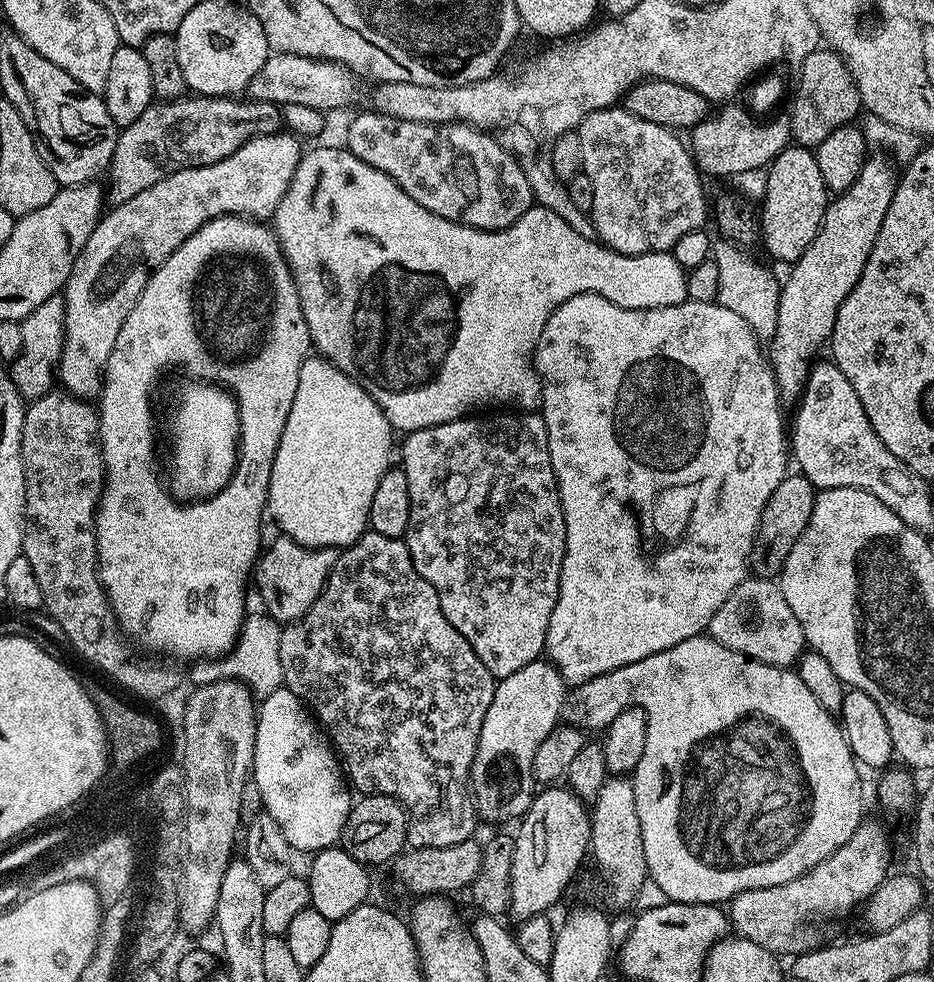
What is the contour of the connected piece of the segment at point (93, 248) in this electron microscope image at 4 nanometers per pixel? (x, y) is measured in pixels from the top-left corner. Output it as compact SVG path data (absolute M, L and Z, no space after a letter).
M281 130L269 136L256 136L246 142L230 158L222 158L222 162L214 162L210 166L183 168L158 182L154 186L146 186L142 194L134 194L126 202L115 205L101 215L96 229L90 234L84 249L74 262L68 281L64 284L64 349L58 365L58 380L67 391L73 392L81 400L95 401L100 395L104 383L103 368L108 365L110 350L114 350L114 341L118 339L118 330L122 330L122 322L126 322L126 314L134 310L134 302L142 294L146 282L153 272L190 234L194 234L208 220L219 216L246 216L261 222L271 221L276 213L278 202L282 202L282 194L290 186L294 178L294 170L302 155L301 141L291 132Z

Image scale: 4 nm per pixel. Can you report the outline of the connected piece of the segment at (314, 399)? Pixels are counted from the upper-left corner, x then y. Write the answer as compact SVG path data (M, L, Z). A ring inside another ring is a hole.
M319 354L309 355L298 374L298 390L294 390L294 406L286 418L278 450L274 454L274 470L270 470L267 515L276 519L279 531L307 548L349 548L368 528L370 502L382 474L390 467L388 455L394 446L394 429L382 414L378 402L358 386L331 360Z

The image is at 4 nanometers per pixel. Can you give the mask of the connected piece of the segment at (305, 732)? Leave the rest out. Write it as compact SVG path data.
M287 690L281 691L279 698L276 724L268 728L268 756L257 754L252 759L251 777L256 780L261 791L263 811L272 816L274 822L278 822L278 826L282 826L286 842L290 842L290 846L297 853L315 854L324 848L333 847L343 837L346 818L352 809L354 796L350 791L349 781L342 775L342 764L333 745L304 701Z

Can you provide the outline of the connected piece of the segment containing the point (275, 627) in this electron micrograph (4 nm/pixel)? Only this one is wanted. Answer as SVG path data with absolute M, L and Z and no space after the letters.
M257 610L247 613L240 635L236 639L235 647L227 655L218 658L208 658L195 661L189 668L190 684L195 687L212 684L214 681L240 680L247 685L257 699L263 700L281 689L284 682L282 674L282 660L279 657L279 643L283 632L279 621L273 619L268 613Z

